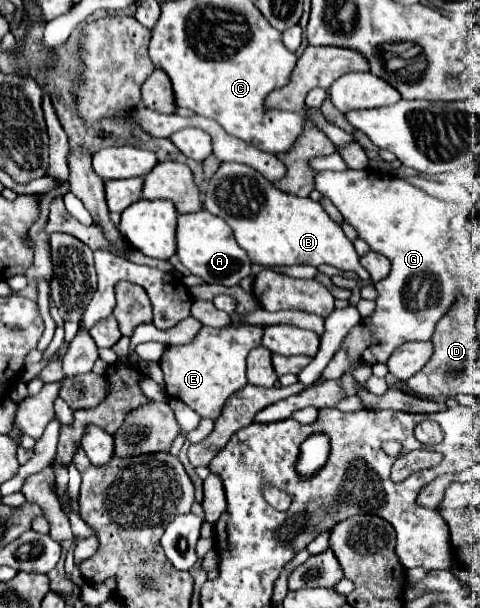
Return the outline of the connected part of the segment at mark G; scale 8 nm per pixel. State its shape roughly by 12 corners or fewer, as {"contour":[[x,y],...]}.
{"contour":[[378,170],[318,172],[392,270],[342,340],[352,374],[456,302],[452,206]]}

